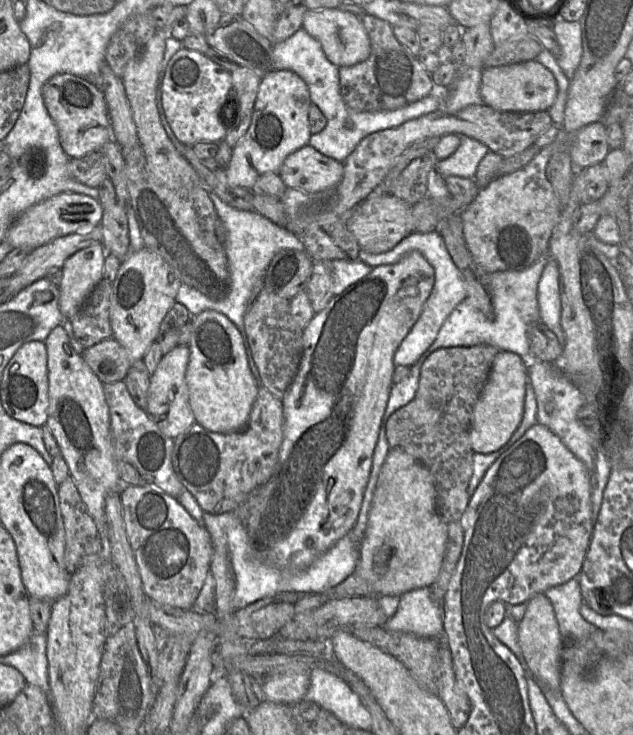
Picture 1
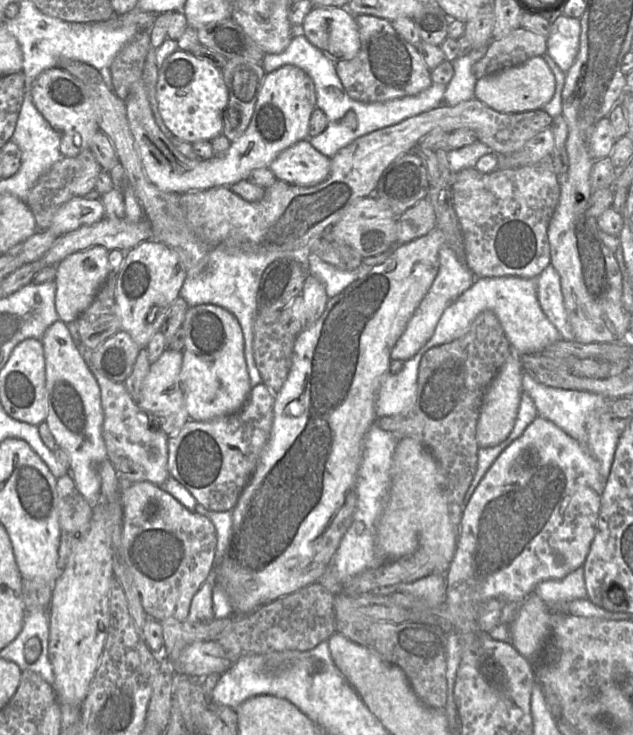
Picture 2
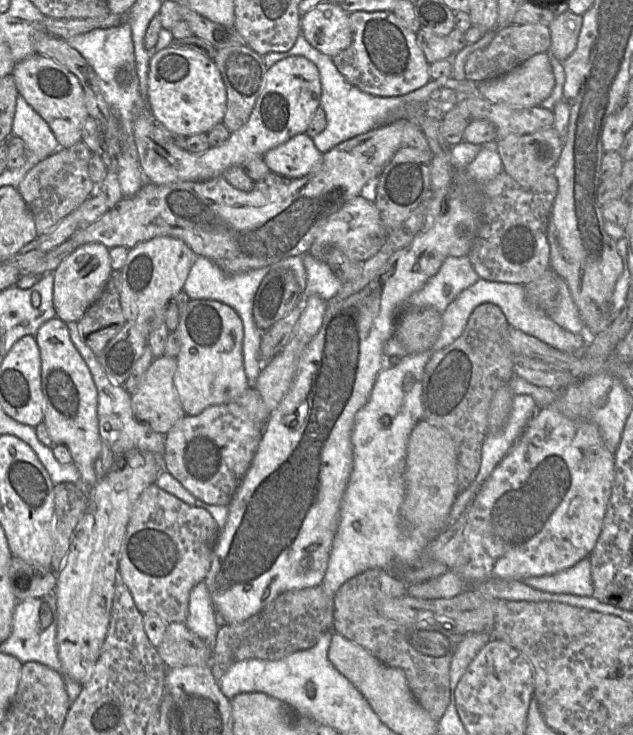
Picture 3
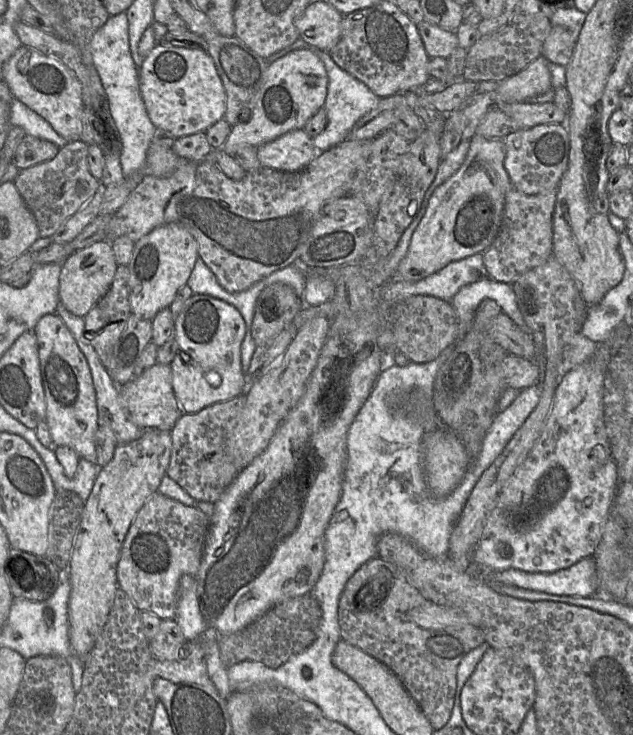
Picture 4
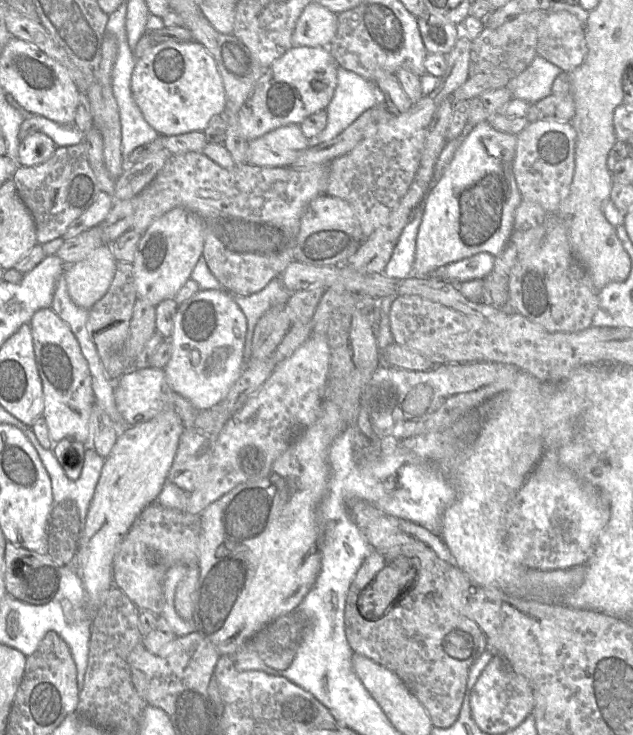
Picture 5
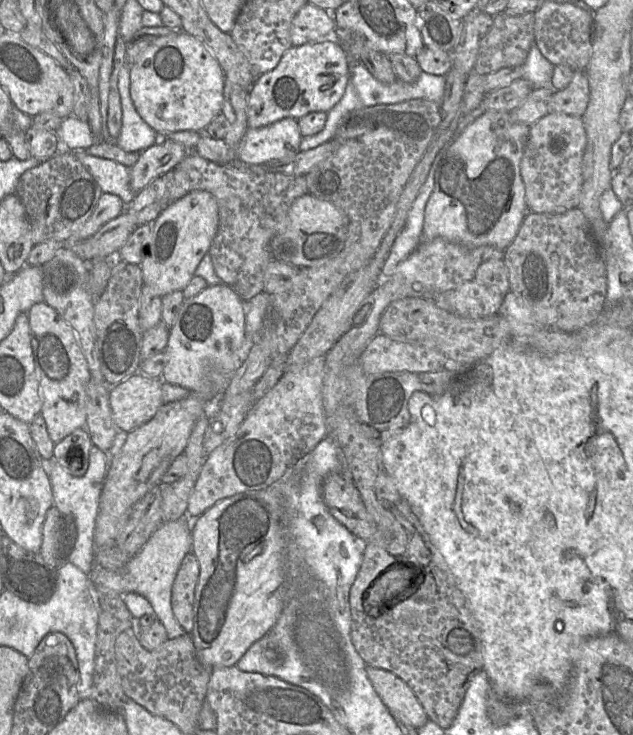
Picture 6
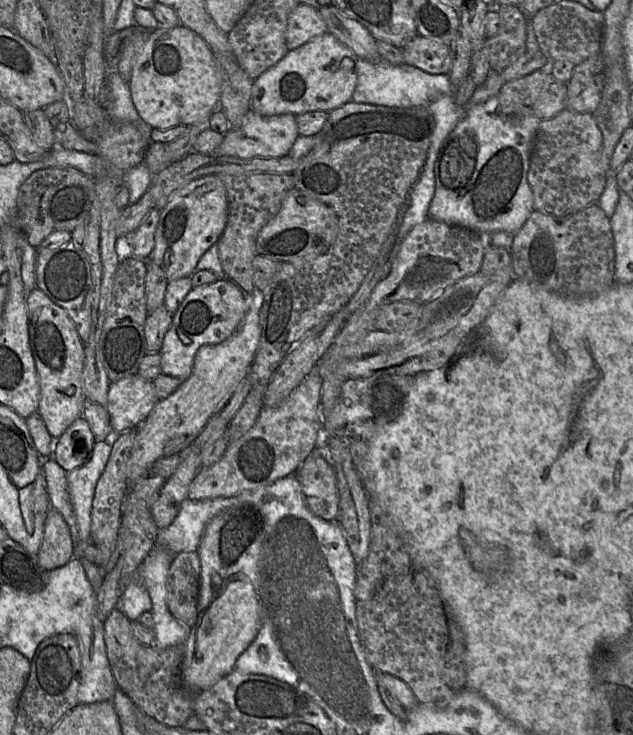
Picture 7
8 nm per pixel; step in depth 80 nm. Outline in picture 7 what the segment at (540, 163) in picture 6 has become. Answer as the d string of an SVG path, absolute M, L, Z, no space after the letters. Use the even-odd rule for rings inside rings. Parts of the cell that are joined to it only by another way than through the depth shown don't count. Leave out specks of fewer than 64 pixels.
M565 109L552 118L541 121L533 142L528 182L534 198L534 210L566 217L596 203L605 189L607 172L601 167L603 137L593 114Z

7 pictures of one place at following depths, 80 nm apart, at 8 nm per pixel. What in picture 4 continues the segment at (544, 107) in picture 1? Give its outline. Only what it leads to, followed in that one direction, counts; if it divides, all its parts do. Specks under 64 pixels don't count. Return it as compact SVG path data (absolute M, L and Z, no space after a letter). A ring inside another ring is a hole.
M539 56L527 67L497 84L497 101L521 103L548 91L552 86L550 61Z

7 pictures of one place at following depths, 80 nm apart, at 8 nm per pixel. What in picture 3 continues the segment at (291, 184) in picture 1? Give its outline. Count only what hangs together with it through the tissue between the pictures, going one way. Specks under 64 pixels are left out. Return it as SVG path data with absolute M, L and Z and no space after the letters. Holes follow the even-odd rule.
M307 133L295 135L262 157L271 172L287 178L304 177L316 171L323 161L323 154Z

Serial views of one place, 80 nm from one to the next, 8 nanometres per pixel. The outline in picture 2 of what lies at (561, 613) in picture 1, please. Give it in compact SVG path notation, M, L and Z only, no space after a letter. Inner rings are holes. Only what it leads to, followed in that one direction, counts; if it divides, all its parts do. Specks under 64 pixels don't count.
M579 567L564 578L544 580L534 590L552 611L563 611L563 606L575 599L586 599L587 590L584 579L584 568Z

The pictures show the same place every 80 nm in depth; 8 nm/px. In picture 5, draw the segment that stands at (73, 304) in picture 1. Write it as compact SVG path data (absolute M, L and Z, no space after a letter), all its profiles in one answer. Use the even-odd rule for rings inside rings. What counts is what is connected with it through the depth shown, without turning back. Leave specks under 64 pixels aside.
M103 245L86 259L66 265L63 275L72 301L89 310L107 293L115 274L116 263L111 245Z

